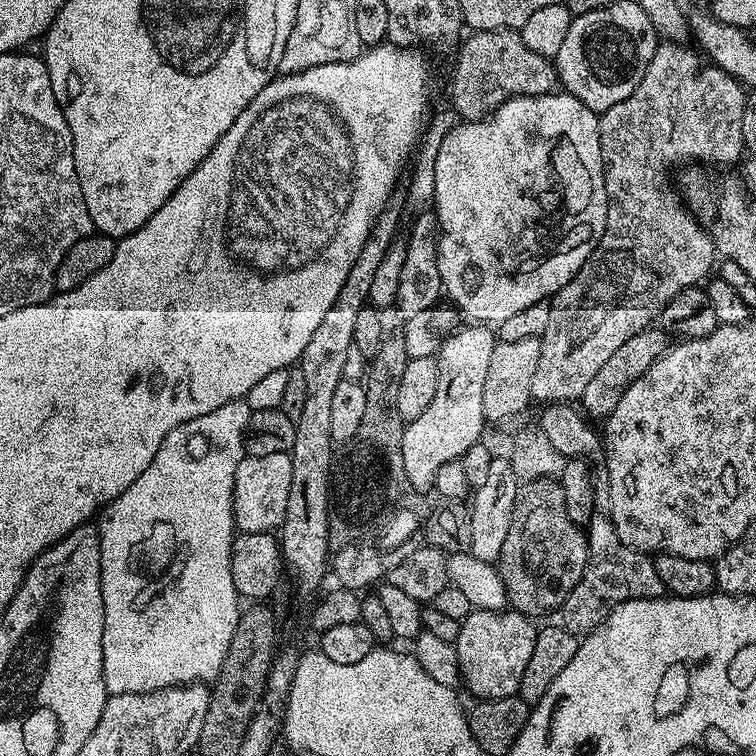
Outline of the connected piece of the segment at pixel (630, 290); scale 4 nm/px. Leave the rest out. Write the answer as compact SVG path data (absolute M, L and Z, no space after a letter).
M660 42L634 94L630 94L630 98L622 98L618 106L610 106L610 110L600 116L604 189L608 195L606 230L590 258L586 258L582 270L578 270L578 274L574 274L574 278L570 278L570 282L551 297L550 322L540 337L538 367L534 369L534 382L530 386L533 401L579 401L594 374L598 374L600 367L614 354L614 350L618 350L618 346L622 346L622 342L626 342L626 338L634 338L634 334L649 327L674 294L697 287L709 275L707 272L711 270L712 263L714 268L718 253L712 235L681 203L677 193L675 196L667 192L660 184L668 180L668 167L687 156L697 156L712 164L732 164L745 155L742 138L745 97L740 81L715 64L705 62L699 51L691 52L684 44Z

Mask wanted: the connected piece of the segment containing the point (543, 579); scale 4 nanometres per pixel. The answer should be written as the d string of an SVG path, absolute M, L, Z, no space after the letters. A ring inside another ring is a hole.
M559 479L533 480L519 489L510 534L498 561L508 604L529 618L563 609L565 598L578 586L588 565L585 529L566 514L566 498Z

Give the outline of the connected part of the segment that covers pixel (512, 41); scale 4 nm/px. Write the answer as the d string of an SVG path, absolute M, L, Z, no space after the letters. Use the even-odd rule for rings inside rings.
M495 28L485 32L473 31L472 36L463 37L464 45L456 56L456 65L452 68L452 101L461 121L484 120L492 115L492 111L502 106L510 98L515 96L541 96L547 92L557 91L558 77L555 63L549 57L542 54L534 54L526 42L522 42L519 31L511 28Z

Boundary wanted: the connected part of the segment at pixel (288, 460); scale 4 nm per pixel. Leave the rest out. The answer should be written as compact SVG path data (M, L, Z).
M289 453L262 454L261 456L245 455L242 462L238 462L238 472L234 474L234 494L232 495L232 513L236 519L236 526L240 532L266 532L275 533L286 518L286 502L290 499L290 470L292 469L292 458Z

